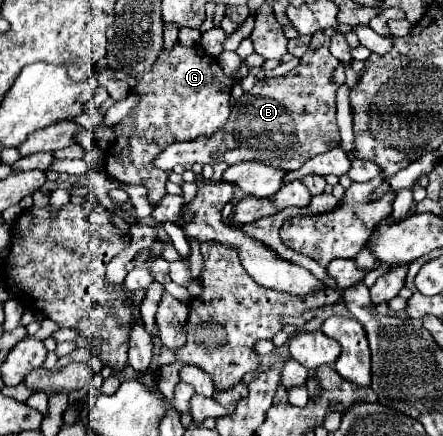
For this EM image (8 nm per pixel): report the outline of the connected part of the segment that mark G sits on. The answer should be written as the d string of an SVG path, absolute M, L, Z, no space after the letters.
M175 45L171 53L161 53L149 73L135 79L139 105L115 125L115 143L105 153L105 171L121 181L145 185L149 203L155 207L165 195L163 171L153 165L167 145L175 141L193 141L197 137L215 135L229 119L233 79L223 73L219 63L205 55L199 47Z

